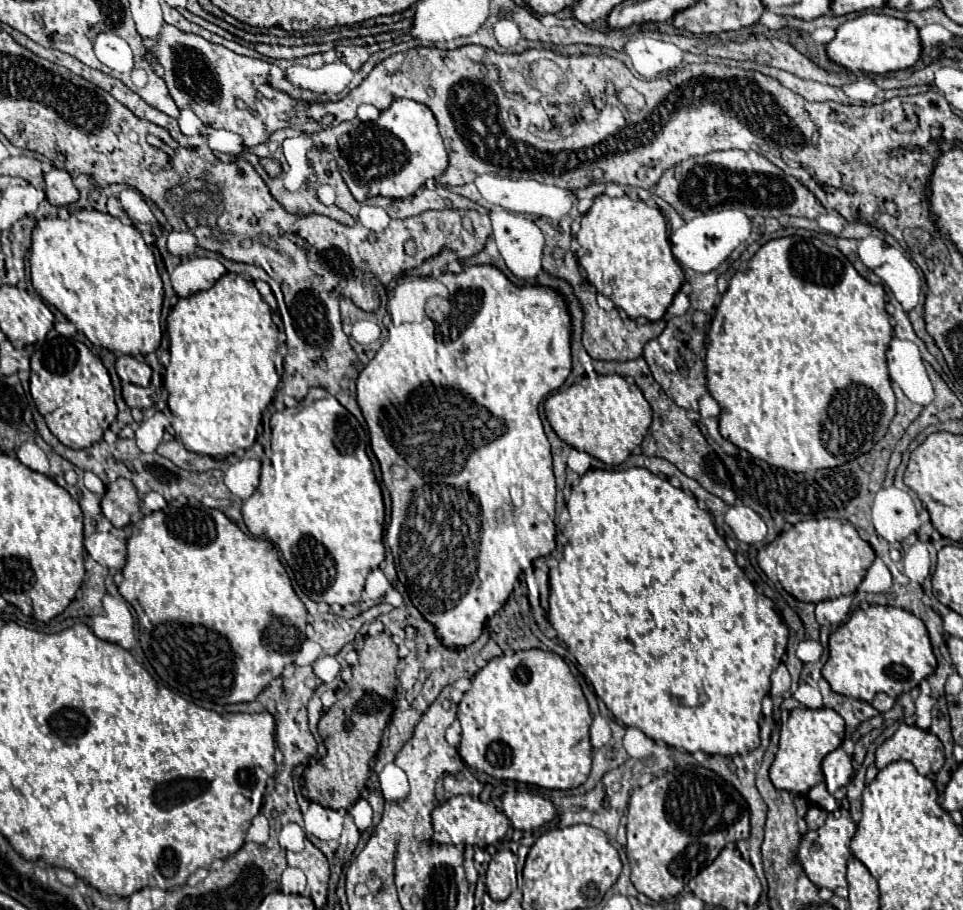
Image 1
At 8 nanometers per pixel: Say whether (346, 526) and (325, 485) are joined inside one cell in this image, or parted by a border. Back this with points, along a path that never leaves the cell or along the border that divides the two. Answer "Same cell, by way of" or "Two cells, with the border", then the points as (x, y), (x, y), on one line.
Same cell, by way of (333, 503)

